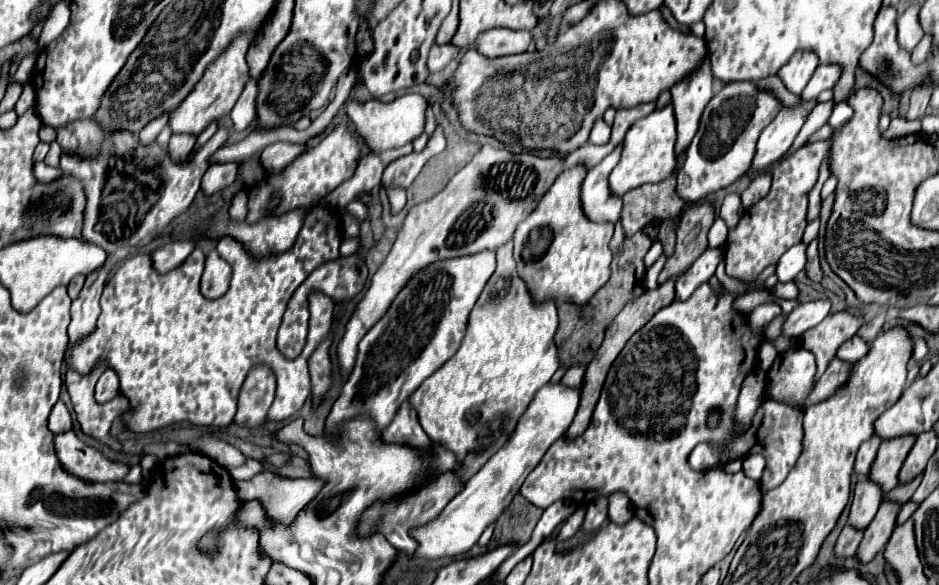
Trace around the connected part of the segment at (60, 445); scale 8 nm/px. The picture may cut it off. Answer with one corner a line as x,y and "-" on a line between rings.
73,430
55,436
55,454
69,474
87,482
121,482
127,476
127,466
107,460
101,452
85,446

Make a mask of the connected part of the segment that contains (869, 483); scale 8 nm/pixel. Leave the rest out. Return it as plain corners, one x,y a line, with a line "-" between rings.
869,478
863,482
857,482
855,486
855,496
851,502
851,514
849,514
849,524
857,530
863,530
871,524
875,518
879,504
883,502
883,490

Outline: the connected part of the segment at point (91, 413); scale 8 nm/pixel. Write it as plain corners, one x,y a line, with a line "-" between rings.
67,366
65,384
67,384
67,392
71,396
73,410
77,414
77,420
81,424
83,434
93,436
101,444
107,444
111,450
119,452
121,444
109,434
109,428
115,418
121,418
121,412
129,406
129,400
119,394
115,398
115,402
97,404
93,398
93,382
83,382
83,380
97,382
97,378
103,372
105,372
105,368
101,366
97,372
91,372
89,376
79,376
79,372
75,372
75,368

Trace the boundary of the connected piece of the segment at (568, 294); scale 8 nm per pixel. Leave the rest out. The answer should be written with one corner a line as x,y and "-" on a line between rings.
583,164
561,172
555,178
553,186
539,200
537,208
515,230
515,262
517,262
517,270
519,270
519,276
525,280
525,284
531,288
531,296
537,298
535,302
567,298
571,302
583,304
611,276
609,266
611,266
613,252
609,248
609,242
611,242
611,236
613,236
613,226
609,226
609,222
595,224
595,222
589,222
589,218
585,218
585,214
581,210
581,182
583,182
585,174
587,174
587,168

